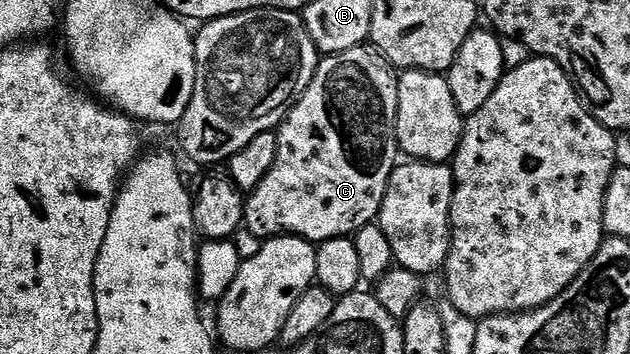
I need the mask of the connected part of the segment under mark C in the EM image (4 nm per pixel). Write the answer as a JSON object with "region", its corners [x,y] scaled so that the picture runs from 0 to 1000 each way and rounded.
{"region":[[[584,124],[511,158],[487,257],[438,367],[437,460],[417,517],[394,548],[387,644],[395,644],[413,675],[457,664],[508,686],[533,669],[559,672],[578,636],[594,633],[605,607],[614,517],[633,463],[632,226],[632,209],[611,158]]]}

